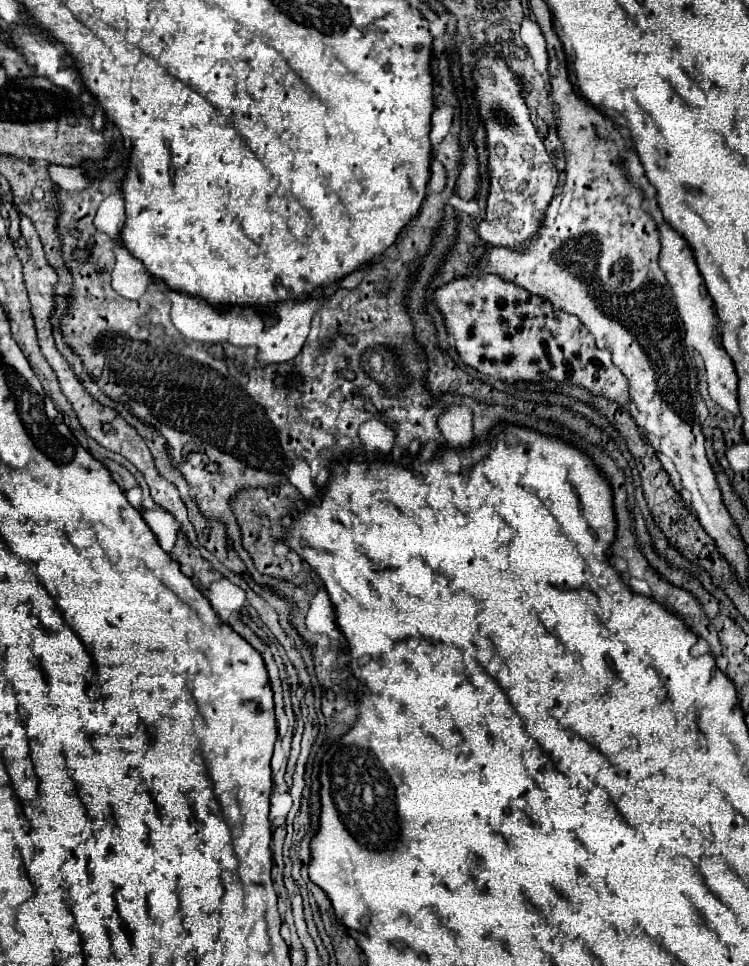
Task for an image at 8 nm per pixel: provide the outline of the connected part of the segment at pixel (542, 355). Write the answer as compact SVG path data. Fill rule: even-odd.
M464 276L436 290L434 302L444 314L448 334L454 338L456 350L464 364L476 368L478 372L498 378L498 380L570 380L588 388L592 394L600 394L608 400L618 402L628 408L628 382L622 372L612 364L608 350L598 350L594 336L588 328L576 318L558 308L540 296L532 296L528 290L500 280L500 276Z

